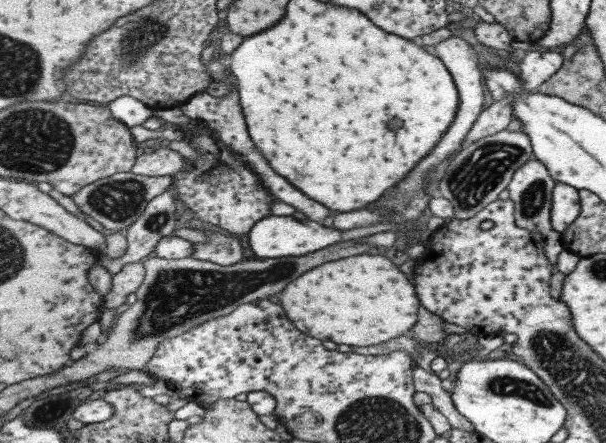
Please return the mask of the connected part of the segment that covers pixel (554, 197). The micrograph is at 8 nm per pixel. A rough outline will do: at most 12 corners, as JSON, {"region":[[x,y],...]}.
{"region":[[556,182],[550,223],[559,234],[579,214],[577,189]]}

